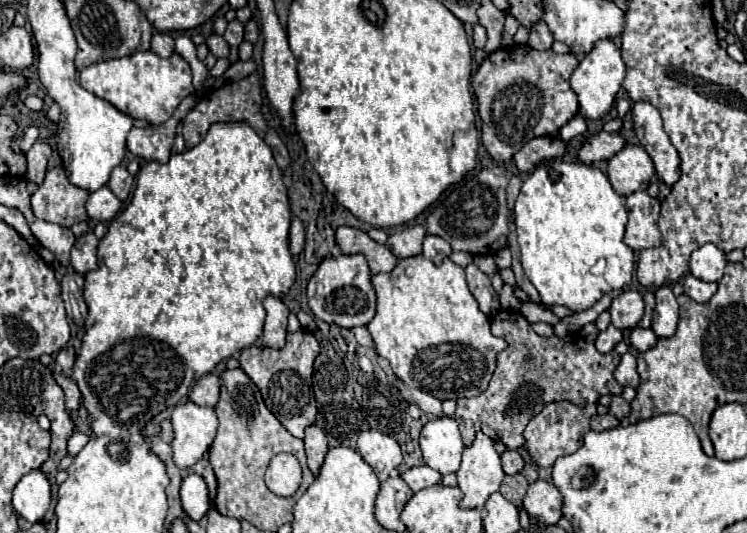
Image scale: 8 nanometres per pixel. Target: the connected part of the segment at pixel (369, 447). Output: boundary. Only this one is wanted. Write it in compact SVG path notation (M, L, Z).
M364 431L358 437L358 451L362 459L374 469L380 481L386 481L390 473L402 463L402 451L400 445L380 433L380 431Z

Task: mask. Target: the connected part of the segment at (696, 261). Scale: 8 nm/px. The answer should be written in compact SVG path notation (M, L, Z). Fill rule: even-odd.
M712 243L698 247L690 257L690 273L702 281L720 281L724 275L724 267L726 257Z

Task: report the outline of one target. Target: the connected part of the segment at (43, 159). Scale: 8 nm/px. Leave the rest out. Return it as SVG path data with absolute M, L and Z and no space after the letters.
M36 141L32 145L32 149L26 155L26 161L28 161L28 175L26 175L26 179L28 181L34 181L38 185L44 181L44 173L46 173L50 155L52 155L52 149L50 149L48 143Z

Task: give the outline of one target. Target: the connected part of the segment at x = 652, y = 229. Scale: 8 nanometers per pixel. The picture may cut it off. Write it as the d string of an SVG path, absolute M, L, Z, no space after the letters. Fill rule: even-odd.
M638 191L626 197L626 209L628 209L628 225L626 225L624 243L634 251L658 247L660 245L658 199L650 197L646 191Z

